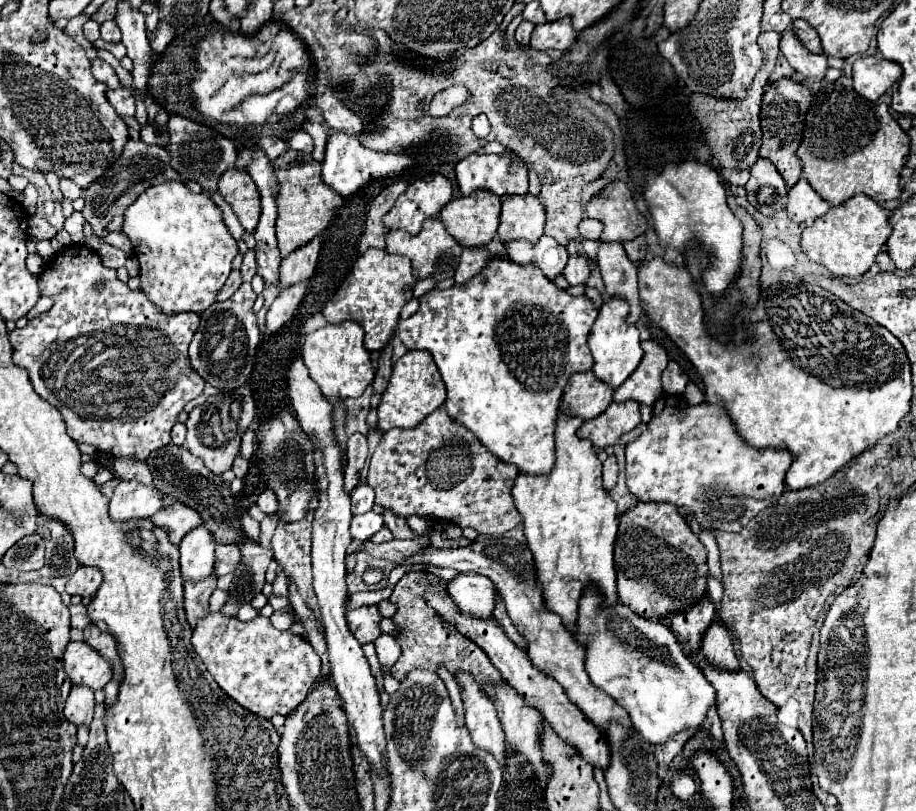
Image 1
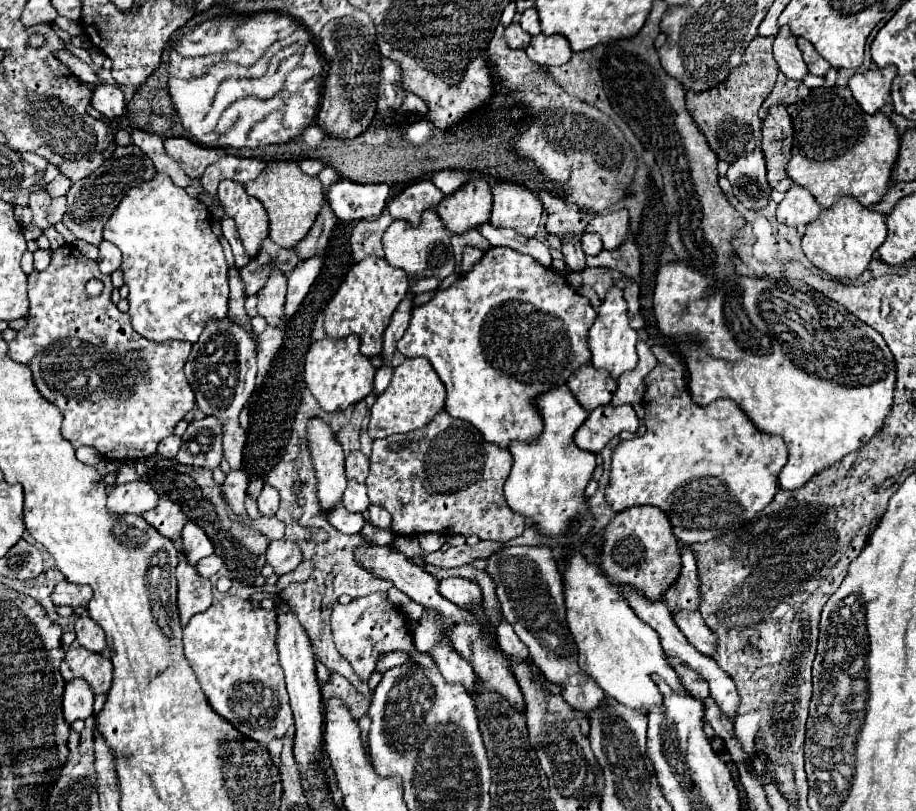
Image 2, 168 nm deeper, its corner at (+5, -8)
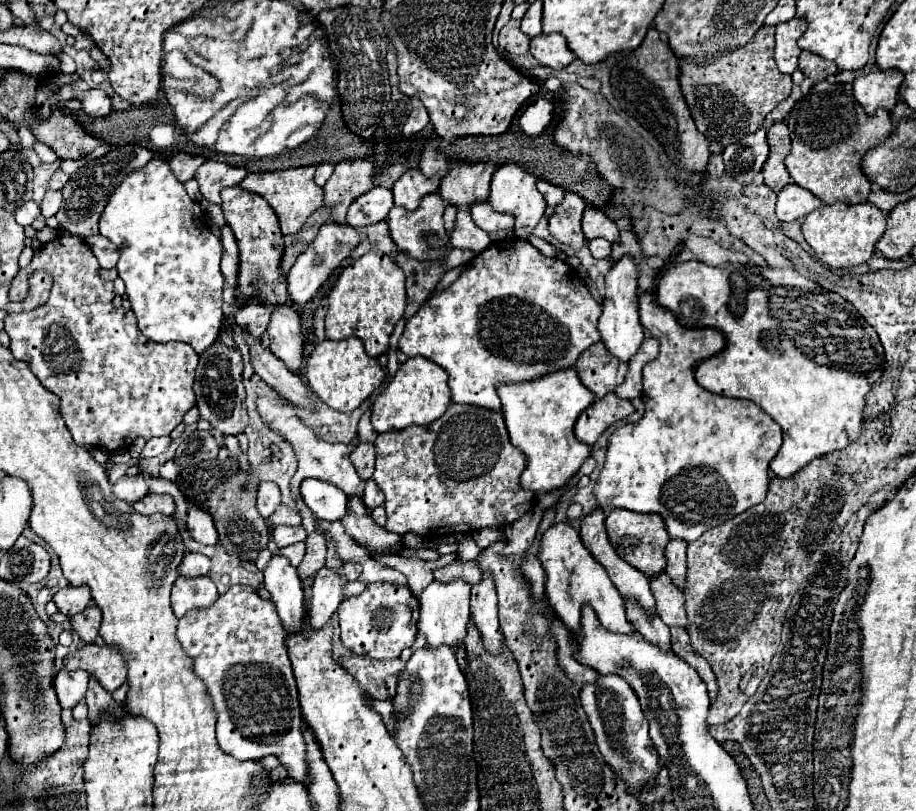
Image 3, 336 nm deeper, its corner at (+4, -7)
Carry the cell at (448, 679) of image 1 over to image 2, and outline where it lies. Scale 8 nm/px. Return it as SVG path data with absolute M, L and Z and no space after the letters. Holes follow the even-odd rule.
M372 593L366 597L358 597L346 605L336 603L332 607L332 615L330 615L330 625L332 625L336 649L350 661L350 665L354 667L358 677L362 677L362 679L368 679L372 675L376 657L380 653L388 653L388 651L406 651L415 663L418 661L418 664L425 669L436 667L431 656L418 651L412 643L412 635L410 635L410 629L406 627L404 619L406 617L402 615L402 611L398 611L386 599L386 593Z

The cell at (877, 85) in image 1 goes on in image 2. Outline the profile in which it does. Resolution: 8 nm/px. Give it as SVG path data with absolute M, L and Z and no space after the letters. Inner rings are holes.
M872 65L864 73L852 75L848 81L848 87L850 87L854 99L860 103L860 107L866 113L876 113L886 103L894 77L896 77L894 65L890 65L886 69Z

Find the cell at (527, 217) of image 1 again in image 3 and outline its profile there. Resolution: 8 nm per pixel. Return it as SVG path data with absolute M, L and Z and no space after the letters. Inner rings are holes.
M503 164L495 170L491 178L491 192L489 192L489 202L497 212L509 212L515 216L515 234L521 240L527 240L531 230L537 226L541 220L547 204L539 190L535 188L535 176L531 176L525 168L517 164Z

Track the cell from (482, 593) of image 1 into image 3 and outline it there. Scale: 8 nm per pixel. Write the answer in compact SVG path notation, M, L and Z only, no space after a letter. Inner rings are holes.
M455 558L451 564L443 568L437 568L433 574L435 580L467 580L469 584L477 584L483 576L475 560L461 560L461 558Z

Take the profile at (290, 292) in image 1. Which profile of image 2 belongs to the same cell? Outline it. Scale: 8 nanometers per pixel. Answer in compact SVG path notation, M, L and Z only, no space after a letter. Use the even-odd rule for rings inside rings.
M312 257L300 265L294 267L294 271L288 275L288 295L286 295L286 303L284 303L284 317L290 319L296 309L300 307L302 299L306 297L306 293L310 291L314 279L318 277L322 267L322 257Z

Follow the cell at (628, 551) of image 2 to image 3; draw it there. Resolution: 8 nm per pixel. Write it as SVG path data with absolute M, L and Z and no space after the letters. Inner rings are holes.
M615 508L607 514L605 526L607 526L607 534L609 534L613 548L625 562L629 562L631 566L635 566L647 576L655 576L657 572L665 570L665 546L671 538L659 514L637 514L631 510Z

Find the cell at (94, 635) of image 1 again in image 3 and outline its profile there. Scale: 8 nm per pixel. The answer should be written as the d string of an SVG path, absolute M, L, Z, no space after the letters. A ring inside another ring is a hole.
M89 604L83 612L75 614L71 618L71 624L73 624L73 630L87 642L95 642L97 634L99 634L99 626L101 626L101 612L99 612L99 606L97 604Z

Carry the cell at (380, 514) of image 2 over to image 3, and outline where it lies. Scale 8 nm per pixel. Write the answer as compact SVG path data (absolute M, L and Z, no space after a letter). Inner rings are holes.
M371 478L367 480L365 494L363 494L363 502L367 502L369 508L375 508L377 504L383 504L383 492L379 490L379 486Z

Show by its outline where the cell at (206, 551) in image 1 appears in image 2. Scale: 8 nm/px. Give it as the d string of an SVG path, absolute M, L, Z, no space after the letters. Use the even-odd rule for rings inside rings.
M192 521L186 523L186 529L182 531L182 545L180 545L180 551L184 553L186 561L190 565L196 567L196 563L208 555L214 553L214 547L210 543L210 539L206 537L206 533L194 525Z

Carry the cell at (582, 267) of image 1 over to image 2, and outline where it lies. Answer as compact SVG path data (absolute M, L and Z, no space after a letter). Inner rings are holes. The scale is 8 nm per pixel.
M580 239L562 241L562 255L564 255L564 263L570 271L580 273L586 269L586 255L580 247Z

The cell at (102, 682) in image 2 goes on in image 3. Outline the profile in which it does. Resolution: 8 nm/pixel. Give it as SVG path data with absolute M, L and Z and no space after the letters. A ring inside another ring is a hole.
M85 644L71 654L65 668L67 670L81 668L89 672L109 692L117 690L127 680L127 664L123 664L123 656L119 656L119 650L111 646Z

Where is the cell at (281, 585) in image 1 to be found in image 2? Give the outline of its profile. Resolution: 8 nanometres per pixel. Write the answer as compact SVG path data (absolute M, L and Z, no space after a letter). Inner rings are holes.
M286 539L272 541L266 553L266 563L274 569L278 577L282 577L300 565L300 551L292 541L290 543Z

